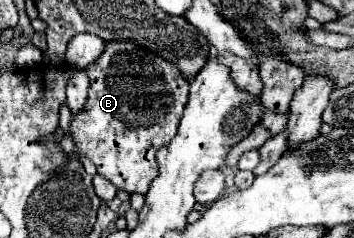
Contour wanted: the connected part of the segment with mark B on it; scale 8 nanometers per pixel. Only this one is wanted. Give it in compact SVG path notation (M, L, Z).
M106 43L104 53L94 63L90 63L86 71L90 77L86 107L72 117L70 127L66 131L66 135L72 137L76 145L74 153L78 157L88 157L96 165L98 175L106 177L118 189L126 193L146 195L152 179L158 175L156 151L170 143L178 133L178 123L188 103L190 83L180 75L174 65L170 67L170 63L166 63L162 57L134 43Z

